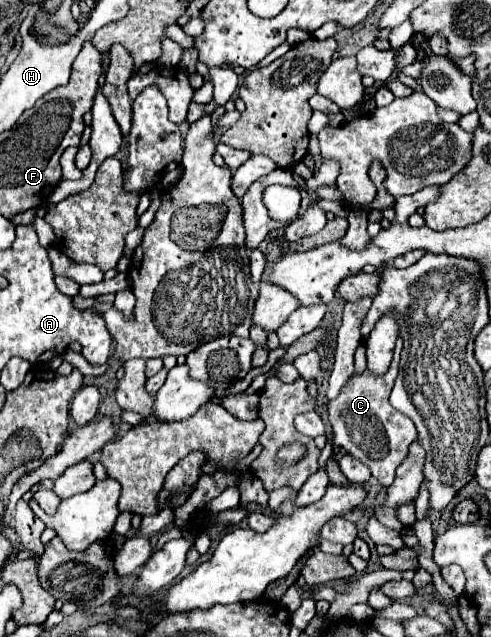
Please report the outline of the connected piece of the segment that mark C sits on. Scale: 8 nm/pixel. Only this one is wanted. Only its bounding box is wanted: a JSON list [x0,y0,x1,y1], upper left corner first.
[329,339,417,487]

